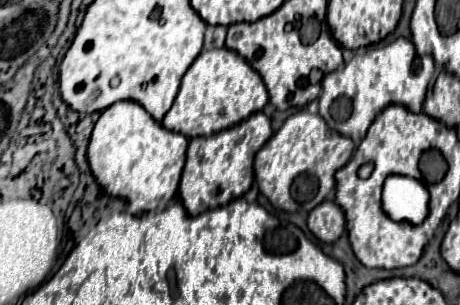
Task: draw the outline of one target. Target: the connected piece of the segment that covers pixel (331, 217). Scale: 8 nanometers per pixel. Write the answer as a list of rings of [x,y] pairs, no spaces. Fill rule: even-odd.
[[[324,200],[308,214],[308,230],[322,242],[336,242],[342,236],[344,226],[344,212],[332,200]]]

